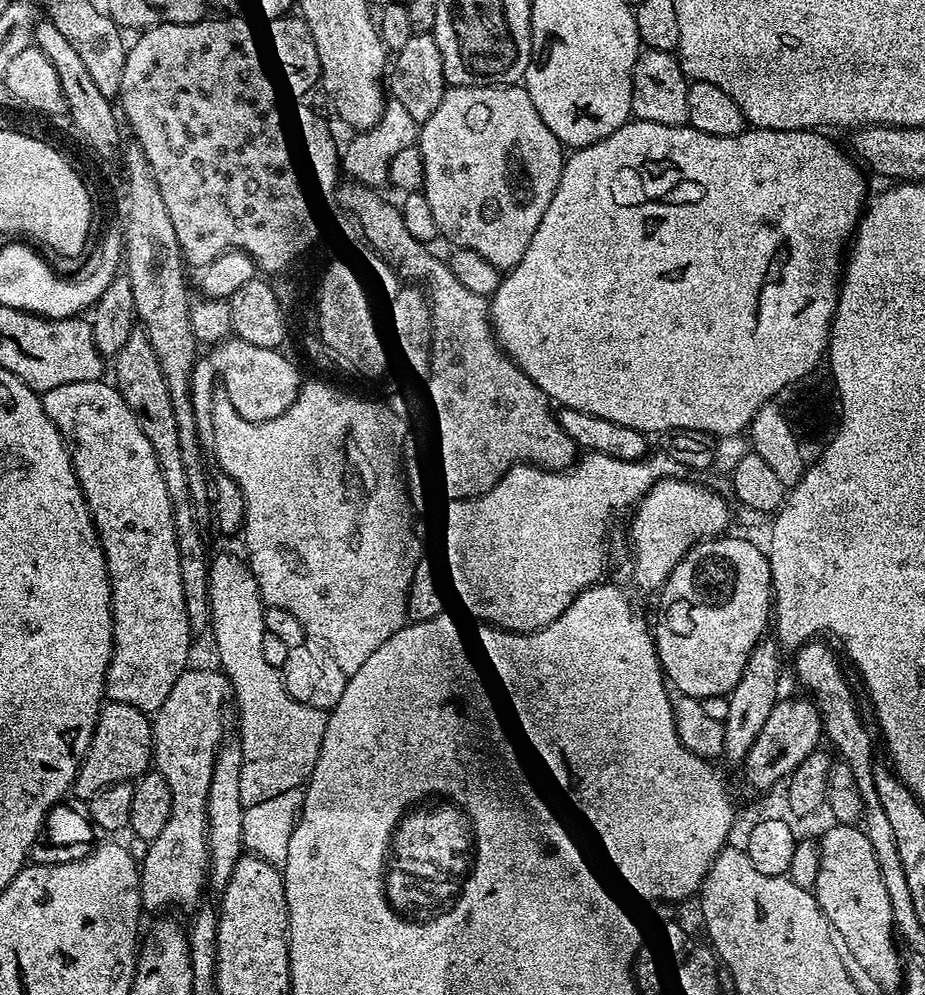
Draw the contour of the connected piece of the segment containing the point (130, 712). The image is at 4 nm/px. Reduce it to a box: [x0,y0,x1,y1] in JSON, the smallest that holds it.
[71,703,152,802]

